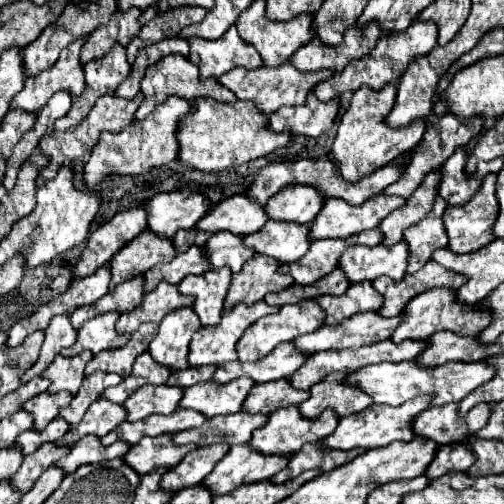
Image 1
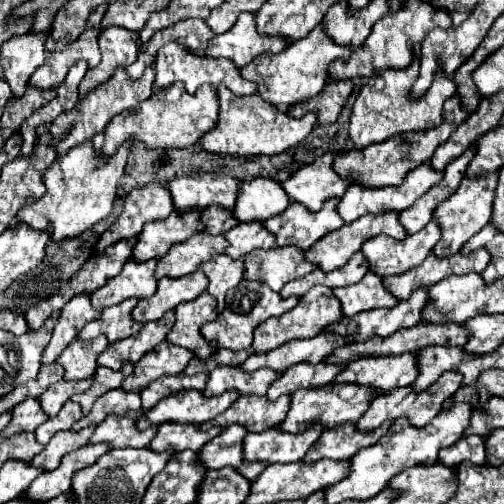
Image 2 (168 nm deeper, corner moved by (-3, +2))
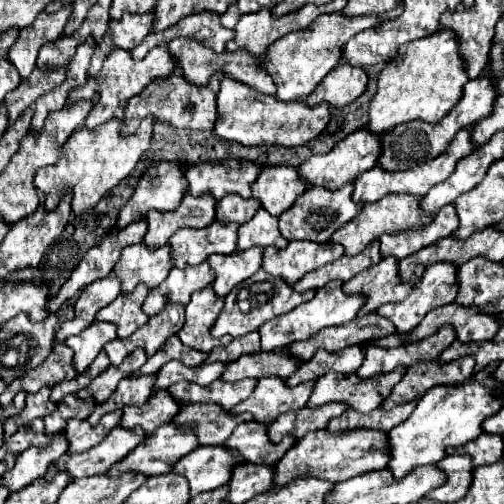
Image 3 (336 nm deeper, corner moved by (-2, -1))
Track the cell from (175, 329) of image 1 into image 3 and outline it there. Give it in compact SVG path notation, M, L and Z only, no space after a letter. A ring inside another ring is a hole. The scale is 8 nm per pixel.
M212 287L194 293L192 301L186 305L184 327L178 331L180 341L202 353L210 353L214 347L230 343L232 341L230 337L214 339L210 335L210 327L214 325L220 309L222 309L222 299L214 295Z

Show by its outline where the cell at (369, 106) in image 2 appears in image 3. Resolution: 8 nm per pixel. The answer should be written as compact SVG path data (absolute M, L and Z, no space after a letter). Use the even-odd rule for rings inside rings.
M440 29L434 35L410 41L406 43L406 47L400 47L398 59L390 61L378 75L378 89L368 109L368 131L374 135L382 135L394 129L396 125L408 123L414 119L420 119L426 123L440 123L450 111L450 107L454 107L454 103L458 103L458 99L462 97L462 89L466 83L468 83L468 77L464 71L464 63L458 55L458 45L450 29Z

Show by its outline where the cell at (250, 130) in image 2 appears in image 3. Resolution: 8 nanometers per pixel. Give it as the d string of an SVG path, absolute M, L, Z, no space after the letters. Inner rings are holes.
M224 77L218 93L218 121L214 127L214 137L234 141L244 147L298 147L318 137L328 121L330 107L326 107L324 103L320 103L318 107L306 107L304 103L282 103L274 97L254 91L252 87L242 87L242 83L238 83L236 79Z

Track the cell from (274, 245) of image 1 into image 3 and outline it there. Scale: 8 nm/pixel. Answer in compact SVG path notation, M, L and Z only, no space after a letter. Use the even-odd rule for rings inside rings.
M350 183L350 187L342 187L342 191L326 191L324 187L306 189L296 199L296 203L280 215L280 233L284 235L284 239L308 239L314 243L326 243L326 239L330 239L336 229L340 229L360 213L360 207L350 199L352 189L354 183Z

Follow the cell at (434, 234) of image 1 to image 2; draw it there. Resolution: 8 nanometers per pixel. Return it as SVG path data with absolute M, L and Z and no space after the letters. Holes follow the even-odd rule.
M487 172L487 174L481 174L481 176L465 178L461 182L459 190L439 204L439 208L435 210L435 220L441 224L443 236L441 236L441 240L433 248L433 252L437 256L443 258L443 256L451 256L451 254L459 252L459 248L471 236L475 236L481 228L485 228L489 224L491 212L493 212L493 198L495 198L497 180L499 180L499 172Z

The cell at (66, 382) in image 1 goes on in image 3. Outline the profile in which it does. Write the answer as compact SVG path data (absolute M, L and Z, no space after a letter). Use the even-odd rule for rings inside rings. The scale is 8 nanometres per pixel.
M92 323L88 329L84 329L80 335L68 337L66 345L74 351L74 367L76 373L84 373L88 365L96 359L96 355L102 351L102 347L116 339L114 325L110 323Z

